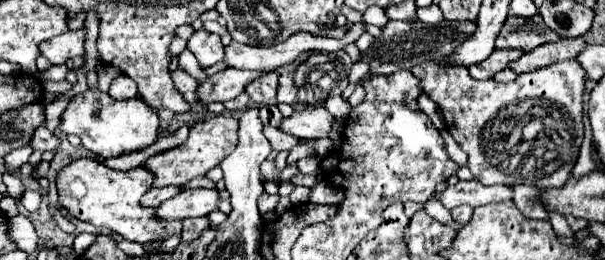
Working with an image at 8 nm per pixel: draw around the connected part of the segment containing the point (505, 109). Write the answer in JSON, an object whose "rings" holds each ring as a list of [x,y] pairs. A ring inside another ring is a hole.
{"rings":[[[438,57],[434,61],[424,61],[416,65],[412,71],[414,77],[420,79],[422,89],[428,97],[440,107],[448,133],[456,139],[456,143],[468,153],[468,169],[474,179],[482,185],[534,185],[538,189],[562,187],[576,165],[578,151],[584,139],[584,123],[582,123],[582,97],[586,85],[586,71],[576,59],[560,61],[542,69],[534,69],[518,75],[510,83],[474,81],[464,65],[446,65],[446,57]],[[532,121],[544,121],[544,133],[522,133],[524,127]]]}

